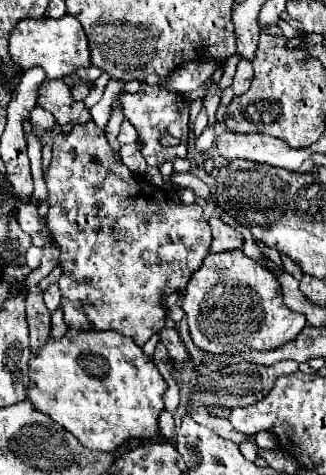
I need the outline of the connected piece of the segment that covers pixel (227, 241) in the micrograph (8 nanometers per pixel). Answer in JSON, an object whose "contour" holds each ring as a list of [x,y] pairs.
{"contour":[[[211,216],[209,224],[211,224],[211,230],[213,230],[211,252],[231,252],[231,250],[241,250],[243,248],[245,238],[243,238],[241,232],[223,224],[217,216]]]}

